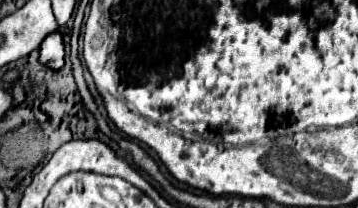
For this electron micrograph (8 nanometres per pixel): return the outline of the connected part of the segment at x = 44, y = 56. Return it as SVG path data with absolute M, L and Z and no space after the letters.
M53 31L51 35L47 35L47 39L43 39L39 47L39 61L57 71L63 67L63 55L65 55L63 37L59 31Z

